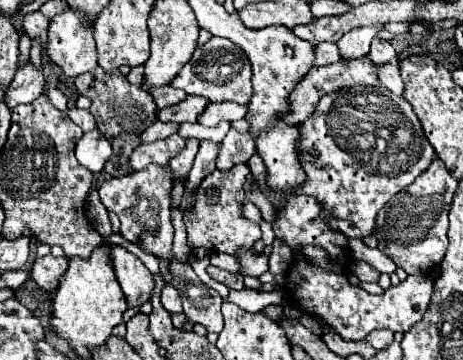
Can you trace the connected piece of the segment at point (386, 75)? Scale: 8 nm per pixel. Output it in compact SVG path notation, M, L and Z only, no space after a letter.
M396 62L380 64L380 66L378 66L378 78L380 78L380 84L386 86L390 92L394 92L396 96L402 96L404 84L402 84L400 70L398 70L398 64L396 64Z

